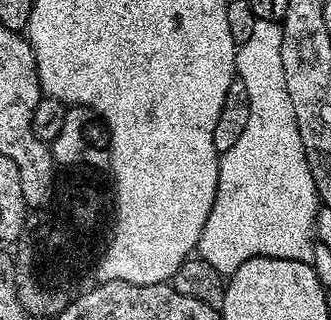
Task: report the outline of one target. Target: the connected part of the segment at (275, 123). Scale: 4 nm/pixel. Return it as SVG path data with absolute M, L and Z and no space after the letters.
M256 18L249 40L238 43L235 52L238 81L243 82L245 92L249 92L249 124L245 124L245 132L241 132L237 144L233 144L233 148L229 148L229 152L220 157L217 196L205 220L205 228L197 247L198 257L213 264L213 268L217 268L217 272L224 276L237 272L237 268L241 268L241 264L245 264L245 260L250 258L295 258L298 262L310 263L315 260L315 181L307 163L305 148L297 140L293 140L292 119L285 116L285 68L281 68L282 35L280 23Z

